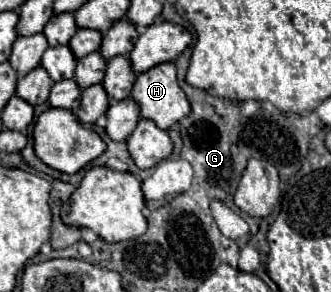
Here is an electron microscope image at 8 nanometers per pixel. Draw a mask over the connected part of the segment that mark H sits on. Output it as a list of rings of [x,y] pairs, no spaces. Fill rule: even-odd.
[[[161,63],[137,75],[131,99],[139,105],[141,119],[153,121],[163,131],[191,111],[191,105],[177,83],[173,63]]]

